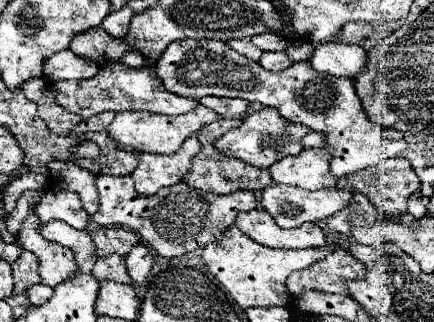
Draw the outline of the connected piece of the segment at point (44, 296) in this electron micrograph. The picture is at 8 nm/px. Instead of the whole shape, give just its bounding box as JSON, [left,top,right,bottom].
[25,284,53,306]

